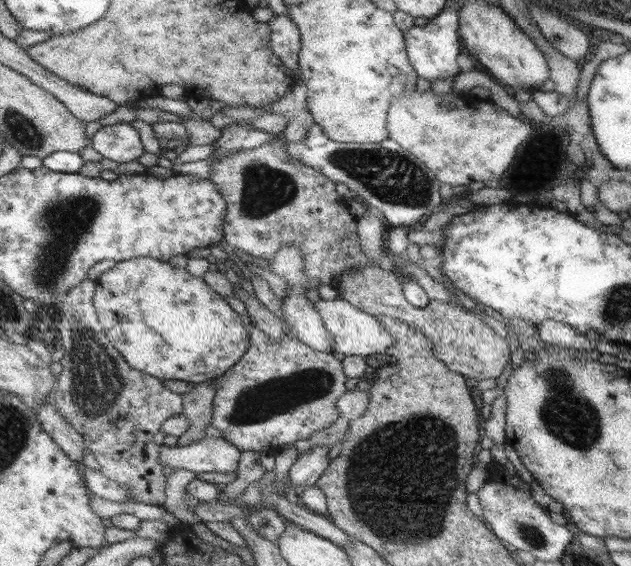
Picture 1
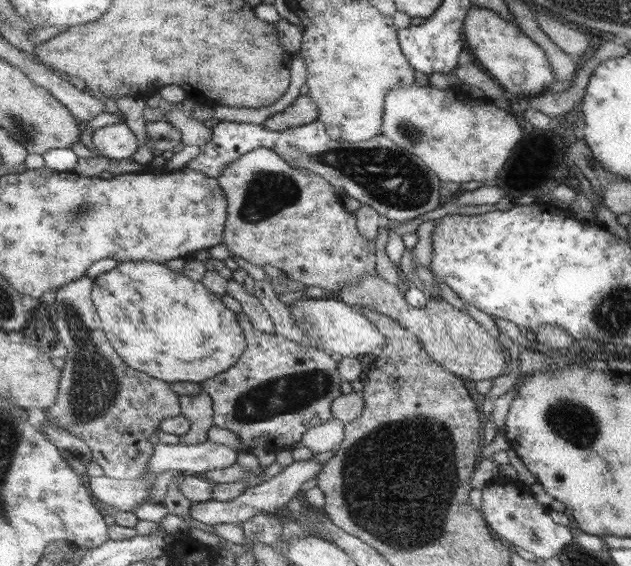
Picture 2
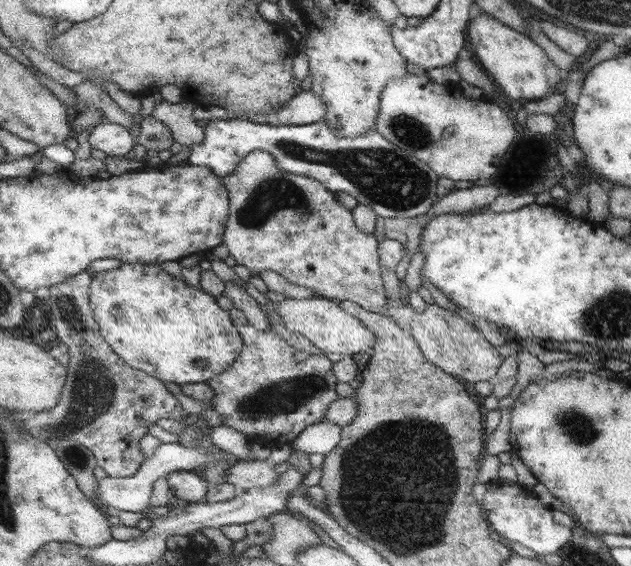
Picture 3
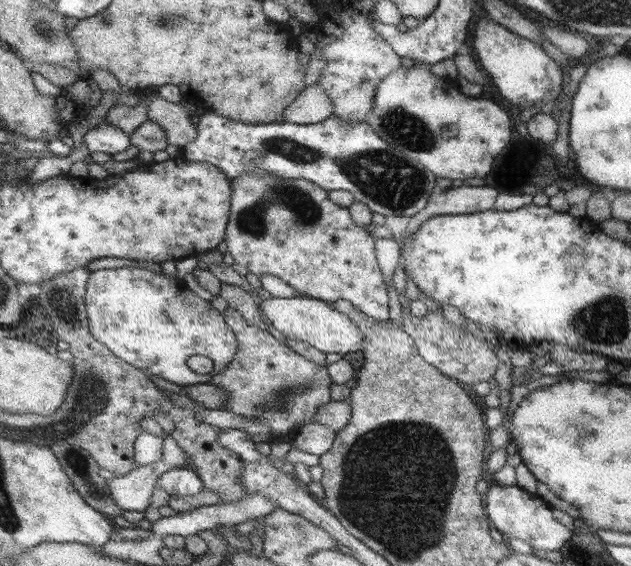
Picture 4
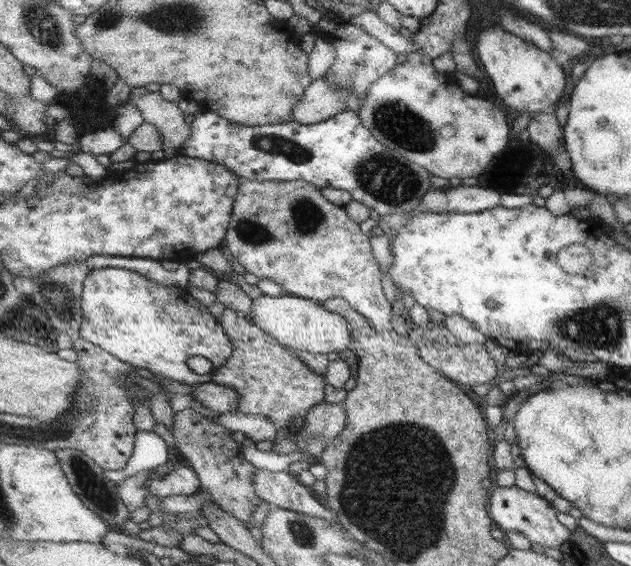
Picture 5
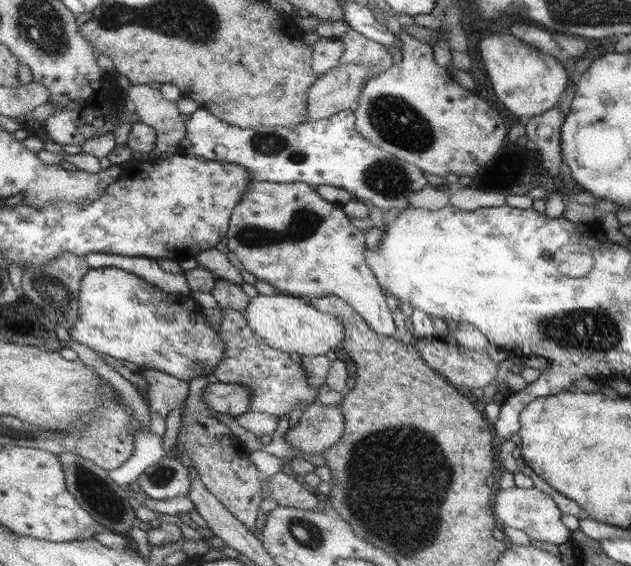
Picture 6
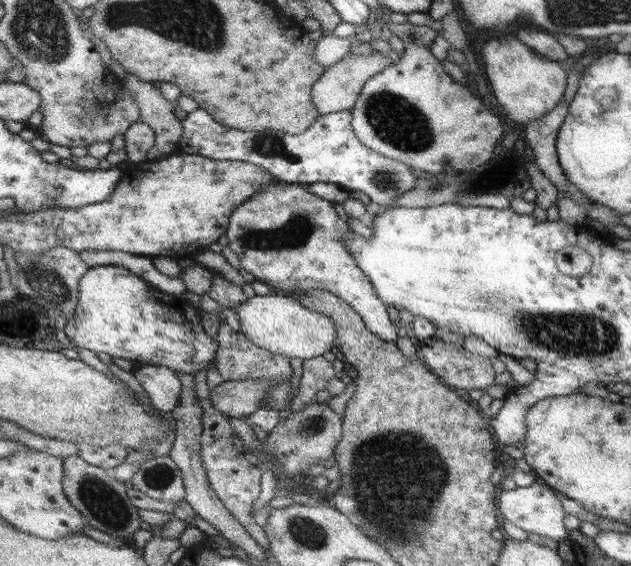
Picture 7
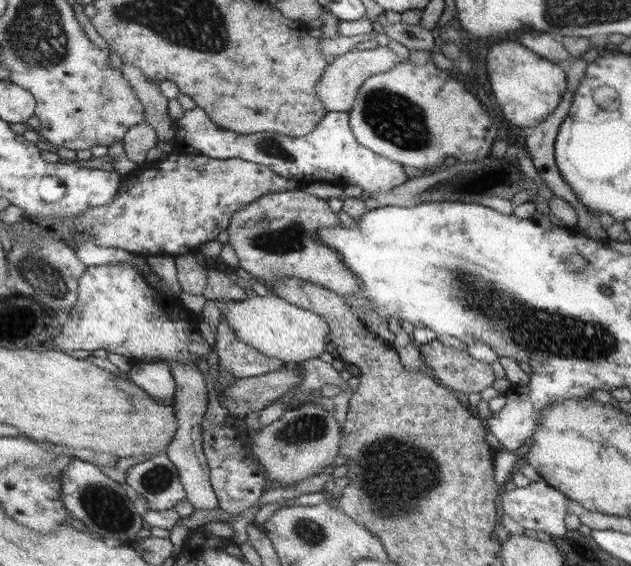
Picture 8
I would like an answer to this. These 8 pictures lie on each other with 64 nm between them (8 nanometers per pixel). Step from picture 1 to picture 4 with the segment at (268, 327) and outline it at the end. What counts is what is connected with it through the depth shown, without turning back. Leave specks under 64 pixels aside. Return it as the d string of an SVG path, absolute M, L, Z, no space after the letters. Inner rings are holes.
M222 283L216 296L224 298L228 302L228 307L240 312L248 324L264 327L256 297L244 291L242 287Z

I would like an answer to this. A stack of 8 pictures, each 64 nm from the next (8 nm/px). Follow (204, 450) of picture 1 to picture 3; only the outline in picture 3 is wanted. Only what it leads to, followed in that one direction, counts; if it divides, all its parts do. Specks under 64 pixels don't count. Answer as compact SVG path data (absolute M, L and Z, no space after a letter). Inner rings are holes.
M168 442L168 444L160 444L160 447L156 449L156 453L152 457L143 460L143 464L140 468L129 477L106 477L99 479L99 495L104 504L109 509L118 509L126 512L142 513L150 506L150 496L152 494L152 486L158 478L166 476L171 472L178 471L192 471L199 472L206 465L209 465L210 461L223 461L226 455L224 451L220 453L220 450L214 451L214 453L202 453L198 449L188 449L182 447L179 442Z

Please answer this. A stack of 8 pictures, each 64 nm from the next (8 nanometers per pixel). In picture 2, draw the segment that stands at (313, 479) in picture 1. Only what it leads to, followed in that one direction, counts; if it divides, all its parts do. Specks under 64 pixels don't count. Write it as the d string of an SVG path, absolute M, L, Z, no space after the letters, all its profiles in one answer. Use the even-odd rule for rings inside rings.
M315 458L309 461L294 461L289 466L285 466L280 473L256 485L255 487L246 486L243 494L231 501L216 501L210 499L206 502L192 503L190 507L190 516L198 522L204 522L208 526L216 524L241 524L254 518L257 514L271 514L284 508L292 498L299 497L300 486L310 478L314 478L320 472L324 462L319 462Z

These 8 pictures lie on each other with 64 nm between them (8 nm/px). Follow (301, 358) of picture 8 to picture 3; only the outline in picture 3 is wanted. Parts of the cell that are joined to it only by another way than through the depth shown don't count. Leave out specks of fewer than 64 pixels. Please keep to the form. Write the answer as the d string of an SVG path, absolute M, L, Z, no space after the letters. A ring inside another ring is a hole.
M322 297L285 299L282 302L276 302L274 311L290 333L302 336L314 344L322 354L334 353L343 357L362 354L368 352L376 342L376 337L372 335L372 331L364 327L364 323L344 311L340 304Z

